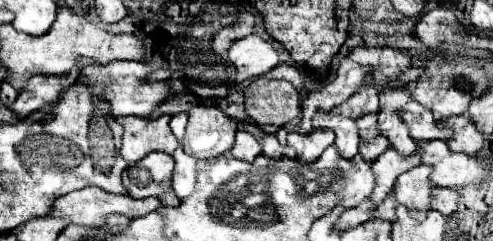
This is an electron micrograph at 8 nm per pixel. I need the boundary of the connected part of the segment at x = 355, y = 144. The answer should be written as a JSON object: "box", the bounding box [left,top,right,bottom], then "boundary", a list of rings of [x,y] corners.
{"box":[313,113,359,159],"boundary":[[[317,113],[313,117],[313,129],[327,129],[335,133],[335,147],[343,159],[353,159],[359,149],[359,135],[353,119],[333,113]]]}

